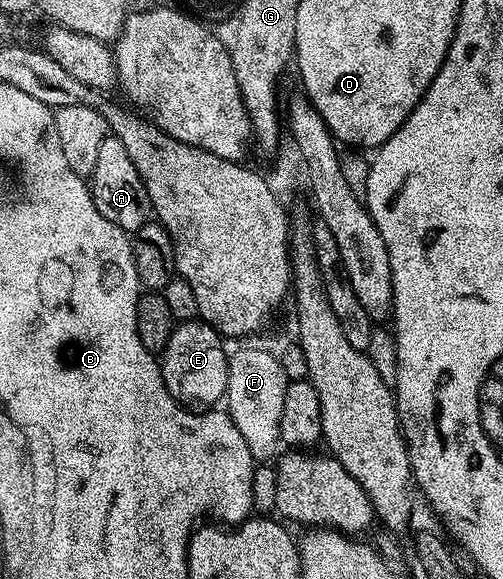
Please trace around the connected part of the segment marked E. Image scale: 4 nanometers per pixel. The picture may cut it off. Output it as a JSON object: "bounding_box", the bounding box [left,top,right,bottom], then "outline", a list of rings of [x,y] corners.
{"bounding_box":[158,318,229,409],"outline":[[[199,318],[180,321],[173,326],[170,341],[166,341],[166,349],[159,356],[158,362],[162,377],[166,381],[166,389],[170,389],[170,393],[179,403],[182,405],[201,403],[199,405],[201,408],[208,409],[213,405],[219,404],[225,398],[229,352],[224,351],[223,342],[225,343],[225,340],[220,332],[214,330],[211,325],[201,321]]]}

